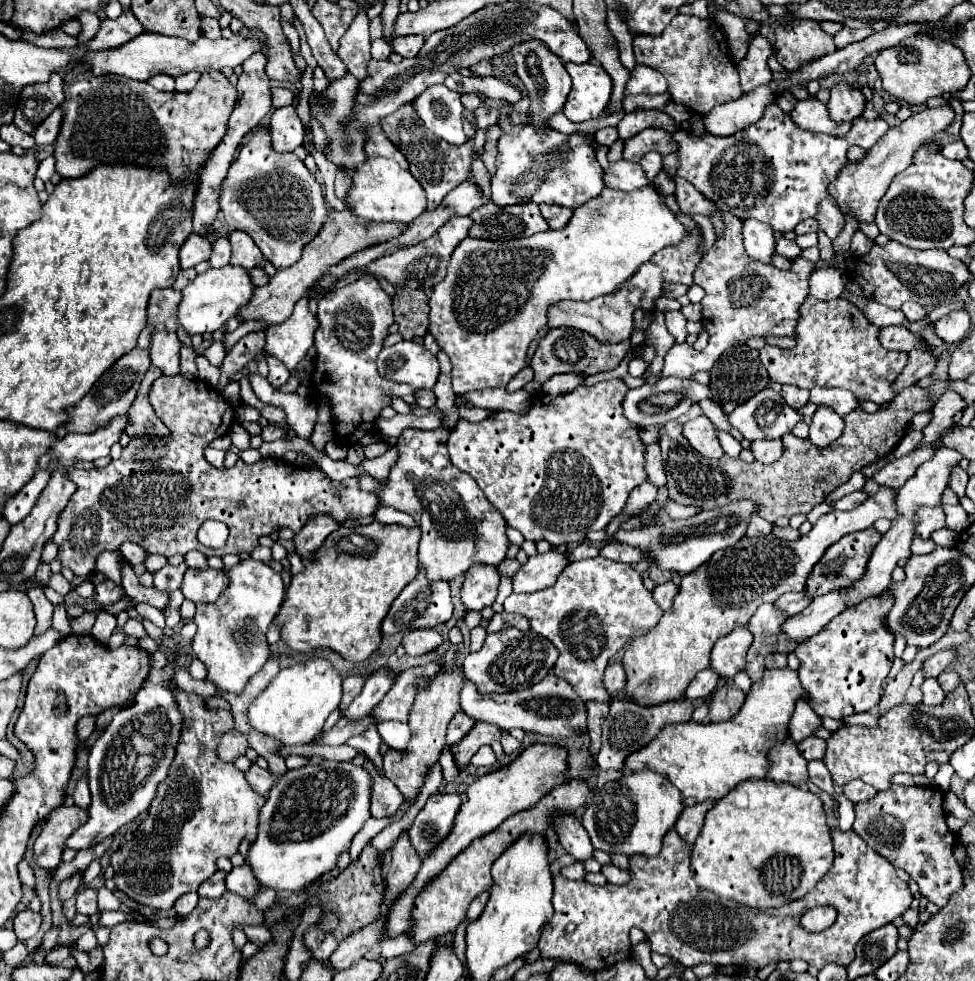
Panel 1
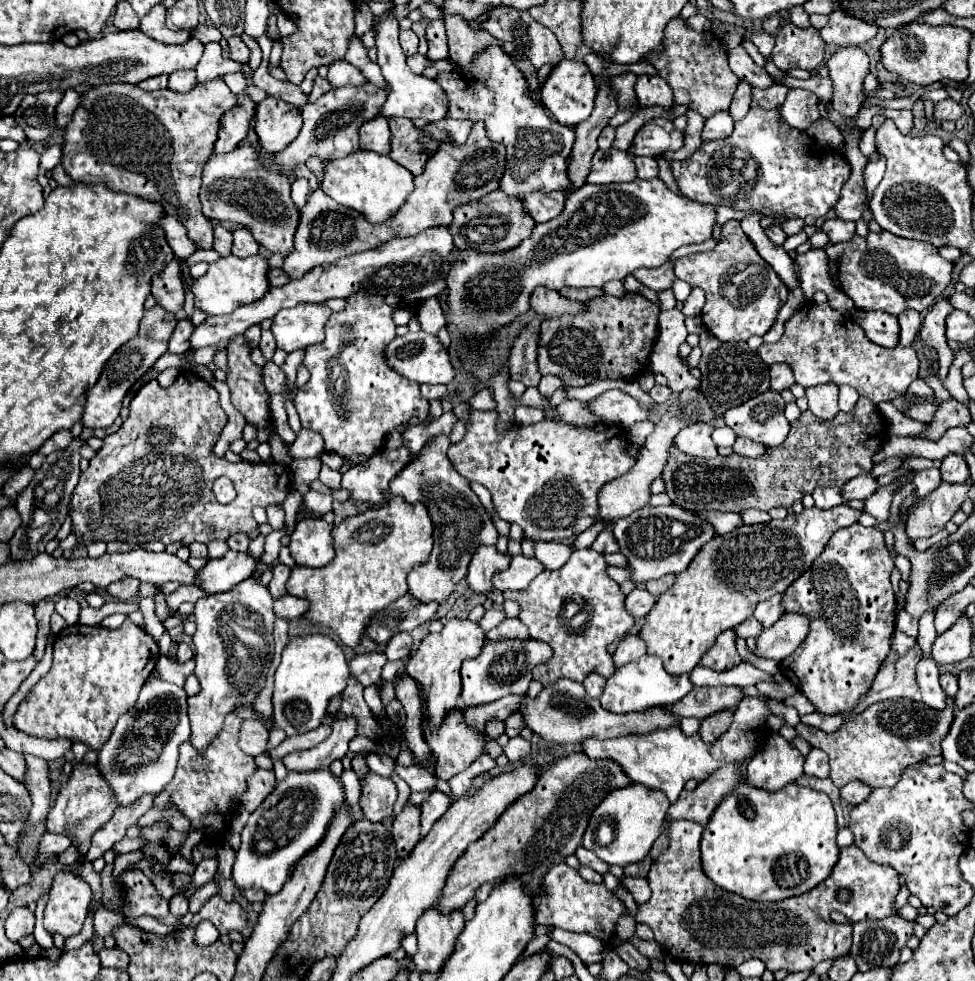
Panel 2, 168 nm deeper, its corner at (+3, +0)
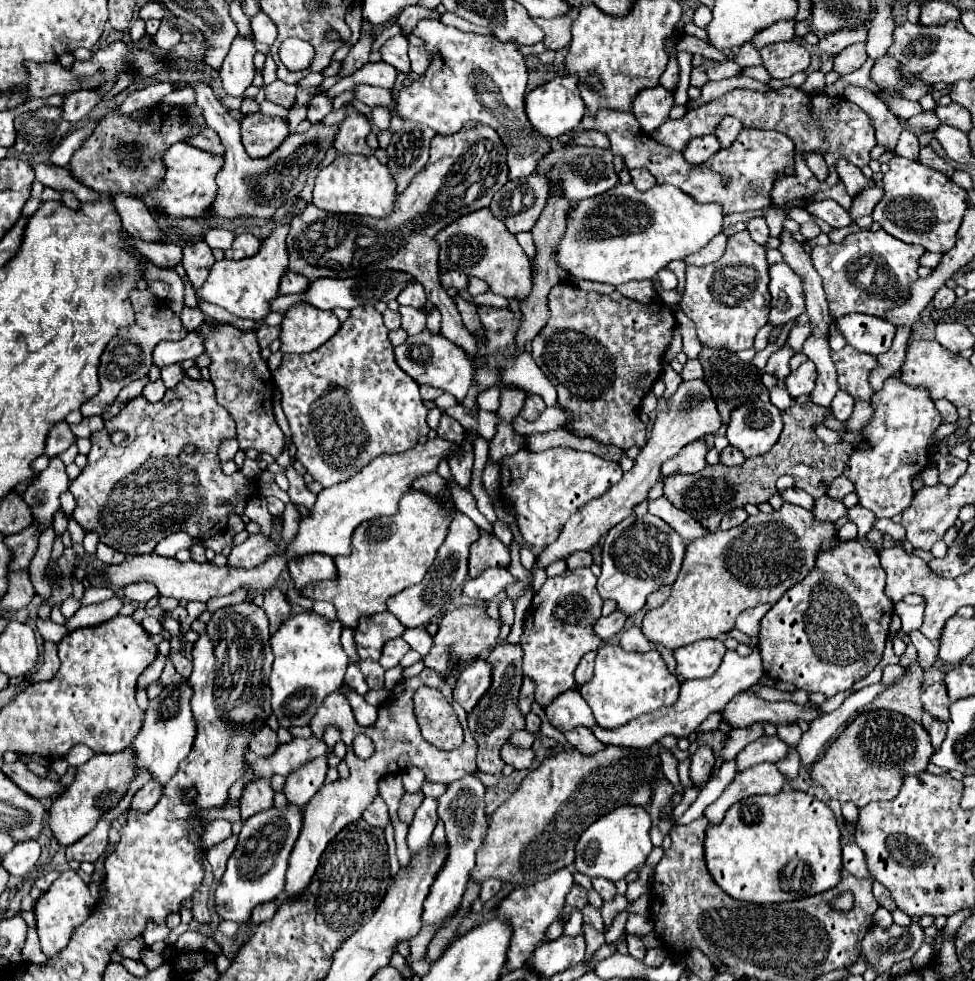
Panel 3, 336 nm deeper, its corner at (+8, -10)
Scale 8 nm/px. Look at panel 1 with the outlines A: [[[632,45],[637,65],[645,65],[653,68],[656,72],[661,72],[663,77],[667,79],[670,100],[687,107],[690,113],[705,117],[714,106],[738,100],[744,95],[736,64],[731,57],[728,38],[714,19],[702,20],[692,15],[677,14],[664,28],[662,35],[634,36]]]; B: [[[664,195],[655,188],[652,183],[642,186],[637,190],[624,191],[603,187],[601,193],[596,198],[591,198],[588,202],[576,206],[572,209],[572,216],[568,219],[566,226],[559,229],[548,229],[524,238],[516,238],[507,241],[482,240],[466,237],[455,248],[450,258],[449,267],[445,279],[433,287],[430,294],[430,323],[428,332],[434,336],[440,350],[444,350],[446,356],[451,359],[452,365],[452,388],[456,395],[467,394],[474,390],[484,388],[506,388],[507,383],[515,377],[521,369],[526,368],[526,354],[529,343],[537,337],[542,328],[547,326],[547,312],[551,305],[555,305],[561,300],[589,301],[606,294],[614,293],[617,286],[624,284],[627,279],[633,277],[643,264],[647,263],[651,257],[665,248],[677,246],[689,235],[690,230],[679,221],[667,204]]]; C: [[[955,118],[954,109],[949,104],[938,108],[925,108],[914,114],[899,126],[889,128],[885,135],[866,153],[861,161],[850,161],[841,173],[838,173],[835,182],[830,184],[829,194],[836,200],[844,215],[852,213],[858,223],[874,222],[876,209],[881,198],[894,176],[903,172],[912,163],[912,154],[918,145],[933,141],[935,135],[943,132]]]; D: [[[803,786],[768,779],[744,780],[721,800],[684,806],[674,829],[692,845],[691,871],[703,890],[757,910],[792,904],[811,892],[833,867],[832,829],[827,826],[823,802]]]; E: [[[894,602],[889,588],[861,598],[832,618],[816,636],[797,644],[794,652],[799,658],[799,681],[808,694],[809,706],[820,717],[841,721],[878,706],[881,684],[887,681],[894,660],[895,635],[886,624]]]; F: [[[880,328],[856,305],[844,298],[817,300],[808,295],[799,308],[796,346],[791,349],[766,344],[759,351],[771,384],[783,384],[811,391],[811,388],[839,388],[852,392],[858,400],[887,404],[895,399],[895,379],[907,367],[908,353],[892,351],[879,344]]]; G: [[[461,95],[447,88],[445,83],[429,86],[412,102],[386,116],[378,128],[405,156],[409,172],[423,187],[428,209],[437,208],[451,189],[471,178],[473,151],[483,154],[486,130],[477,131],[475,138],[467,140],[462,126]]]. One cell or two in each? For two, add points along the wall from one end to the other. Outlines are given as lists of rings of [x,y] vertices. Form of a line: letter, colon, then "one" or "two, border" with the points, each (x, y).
A: one
B: one
C: one
D: two, border (714, 801), (704, 816), (702, 827), (693, 844)
E: one
F: one
G: two, border (411, 103), (411, 107), (422, 123), (440, 138), (456, 144), (467, 140)

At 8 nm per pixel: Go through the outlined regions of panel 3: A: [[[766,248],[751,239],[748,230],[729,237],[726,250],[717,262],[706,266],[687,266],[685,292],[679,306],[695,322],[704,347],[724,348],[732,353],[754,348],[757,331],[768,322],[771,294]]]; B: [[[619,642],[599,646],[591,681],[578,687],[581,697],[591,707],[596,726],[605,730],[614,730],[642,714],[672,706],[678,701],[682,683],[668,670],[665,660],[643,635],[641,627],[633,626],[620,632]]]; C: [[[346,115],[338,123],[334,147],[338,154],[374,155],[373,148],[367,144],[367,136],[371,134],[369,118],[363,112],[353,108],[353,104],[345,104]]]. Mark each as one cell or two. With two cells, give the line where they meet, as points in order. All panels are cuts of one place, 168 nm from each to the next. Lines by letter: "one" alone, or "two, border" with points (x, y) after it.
A: one
B: two, border (620, 644), (624, 649), (640, 652), (653, 649)
C: one

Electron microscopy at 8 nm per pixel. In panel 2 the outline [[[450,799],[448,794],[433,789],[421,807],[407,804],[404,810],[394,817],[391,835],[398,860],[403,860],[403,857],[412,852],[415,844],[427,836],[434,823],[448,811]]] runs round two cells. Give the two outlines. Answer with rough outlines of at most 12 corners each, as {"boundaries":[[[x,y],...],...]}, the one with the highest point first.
{"boundaries":[[[433,789],[422,802],[422,838],[448,811],[448,794]],[[407,804],[391,835],[398,860],[422,839],[421,807]]]}

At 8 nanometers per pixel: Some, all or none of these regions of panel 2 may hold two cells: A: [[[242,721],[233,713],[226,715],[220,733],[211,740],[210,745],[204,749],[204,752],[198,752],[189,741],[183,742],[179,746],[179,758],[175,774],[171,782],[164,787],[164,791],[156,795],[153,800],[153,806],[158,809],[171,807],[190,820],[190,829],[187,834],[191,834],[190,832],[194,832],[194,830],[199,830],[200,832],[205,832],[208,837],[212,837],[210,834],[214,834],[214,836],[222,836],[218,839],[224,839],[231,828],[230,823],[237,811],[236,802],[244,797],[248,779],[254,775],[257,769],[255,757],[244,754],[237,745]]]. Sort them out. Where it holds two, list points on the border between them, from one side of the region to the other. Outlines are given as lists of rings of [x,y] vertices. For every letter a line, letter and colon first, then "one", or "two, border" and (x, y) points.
A: one

